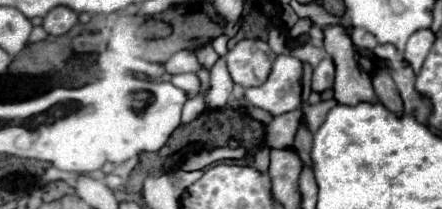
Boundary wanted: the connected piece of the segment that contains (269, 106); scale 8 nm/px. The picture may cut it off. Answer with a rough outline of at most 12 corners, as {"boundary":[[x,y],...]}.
{"boundary":[[279,55],[245,99],[271,115],[299,107],[303,63]]}

